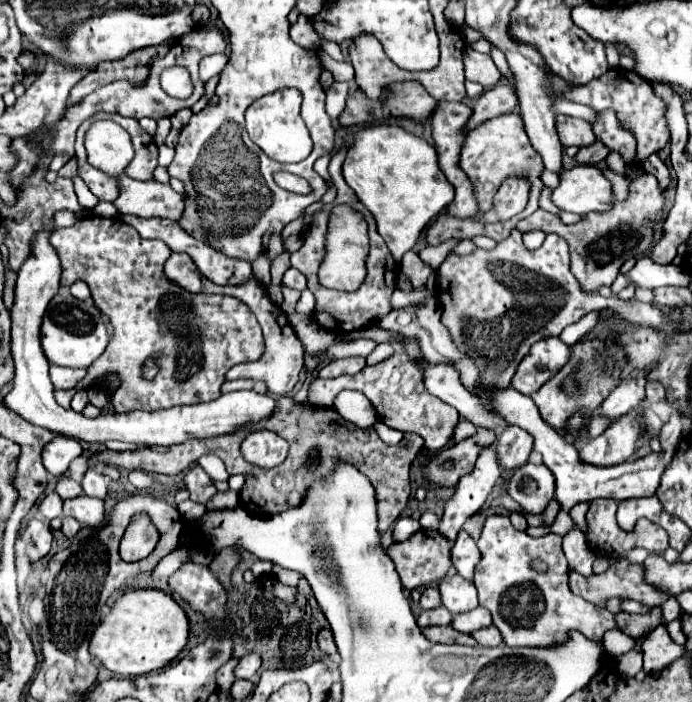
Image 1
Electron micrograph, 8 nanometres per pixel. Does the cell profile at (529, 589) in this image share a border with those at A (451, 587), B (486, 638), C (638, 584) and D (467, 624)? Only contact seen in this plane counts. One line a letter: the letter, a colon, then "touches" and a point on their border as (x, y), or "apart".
A: touches (477, 593)
B: touches (498, 630)
C: touches (581, 596)
D: touches (489, 611)

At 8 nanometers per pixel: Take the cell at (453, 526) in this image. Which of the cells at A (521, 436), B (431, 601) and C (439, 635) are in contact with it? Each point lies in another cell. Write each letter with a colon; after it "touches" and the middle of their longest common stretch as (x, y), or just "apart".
A: touches (497, 458)
B: apart
C: apart

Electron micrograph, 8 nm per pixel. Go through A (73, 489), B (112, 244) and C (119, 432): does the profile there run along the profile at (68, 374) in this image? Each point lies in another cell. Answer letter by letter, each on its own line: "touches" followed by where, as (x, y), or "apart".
A: apart
B: touches (81, 379)
C: touches (50, 377)

